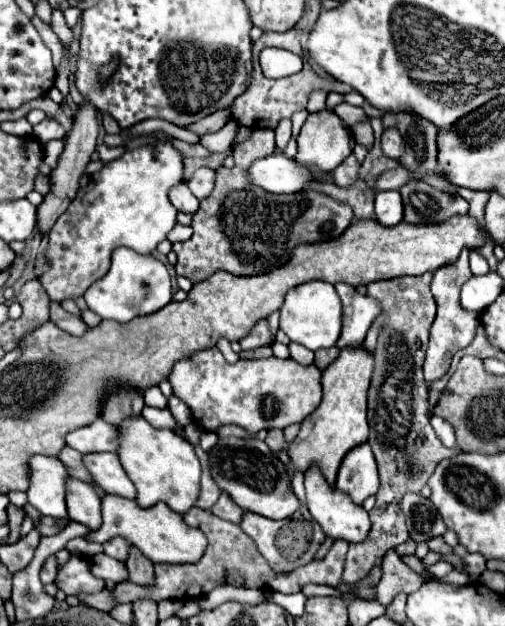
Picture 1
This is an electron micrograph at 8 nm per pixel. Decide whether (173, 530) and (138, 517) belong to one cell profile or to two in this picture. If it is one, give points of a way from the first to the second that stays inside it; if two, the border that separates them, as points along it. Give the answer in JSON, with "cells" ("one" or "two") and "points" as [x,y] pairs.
{"cells":"one","points":[[168,528]]}

